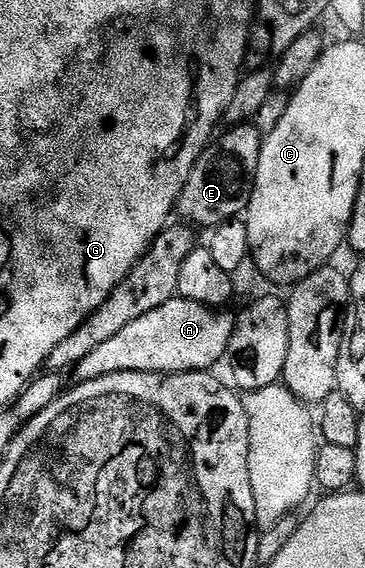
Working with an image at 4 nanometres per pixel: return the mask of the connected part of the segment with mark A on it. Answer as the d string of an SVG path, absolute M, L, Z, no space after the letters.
M176 298L165 302L165 306L157 306L157 310L149 310L137 322L129 322L117 338L109 338L109 342L104 342L102 346L97 346L93 354L87 355L75 369L73 376L75 380L84 382L87 380L97 380L102 376L117 374L118 372L158 372L160 374L170 374L173 372L205 372L214 369L214 364L222 356L228 355L228 348L231 336L234 334L236 317L230 316L230 311L216 310L207 307L205 304L198 304L192 300Z

